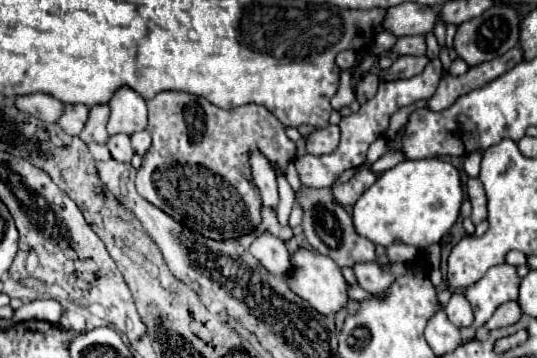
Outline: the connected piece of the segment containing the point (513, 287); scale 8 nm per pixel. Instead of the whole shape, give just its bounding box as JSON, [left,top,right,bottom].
[453,265,521,341]

